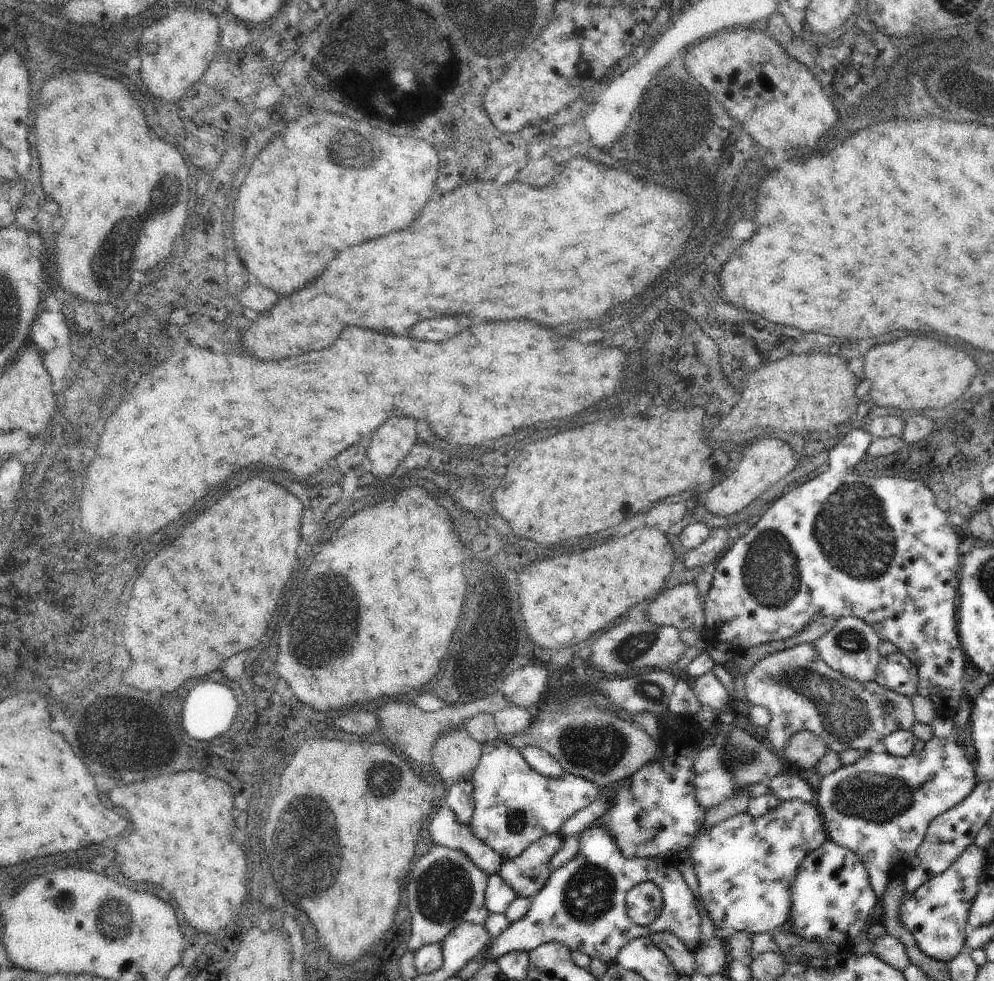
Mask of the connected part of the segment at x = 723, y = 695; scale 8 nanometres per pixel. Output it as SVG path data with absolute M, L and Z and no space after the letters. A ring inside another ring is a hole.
M705 672L693 682L693 694L701 706L713 710L725 710L731 704L731 696L713 672Z

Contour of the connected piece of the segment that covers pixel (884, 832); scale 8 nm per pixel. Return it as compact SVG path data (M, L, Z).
M931 738L919 756L909 754L907 758L893 758L889 754L869 752L855 764L843 766L843 770L837 770L821 780L817 790L817 806L823 816L827 836L837 846L843 846L855 854L855 858L863 864L877 898L883 898L887 886L893 880L903 878L907 870L913 868L917 850L921 848L931 822L963 802L977 786L975 768L967 762L965 754L965 748L957 746L951 738Z

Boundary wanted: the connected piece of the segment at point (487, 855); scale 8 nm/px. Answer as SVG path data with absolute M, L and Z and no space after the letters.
M447 806L435 808L429 822L429 836L431 836L431 842L435 844L461 850L473 860L475 866L485 870L489 876L499 874L503 866L503 860L491 848L485 848L481 842L471 838L469 826L459 826L459 822L455 820L453 812Z

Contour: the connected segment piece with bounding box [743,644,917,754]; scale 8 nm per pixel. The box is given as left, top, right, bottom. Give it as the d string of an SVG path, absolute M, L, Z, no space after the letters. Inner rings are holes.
M795 644L791 648L785 648L781 652L761 656L755 666L745 672L745 698L751 706L761 706L769 710L769 724L767 728L767 740L773 744L775 750L783 752L787 750L787 742L795 738L799 732L811 732L813 736L819 736L829 752L849 752L849 750L867 750L873 748L875 742L883 740L885 736L893 734L895 730L911 730L915 722L913 716L913 702L911 698L899 696L893 690L883 690L875 682L853 682L851 678L845 678L841 672L829 668L823 660L819 660L817 652L811 644Z

